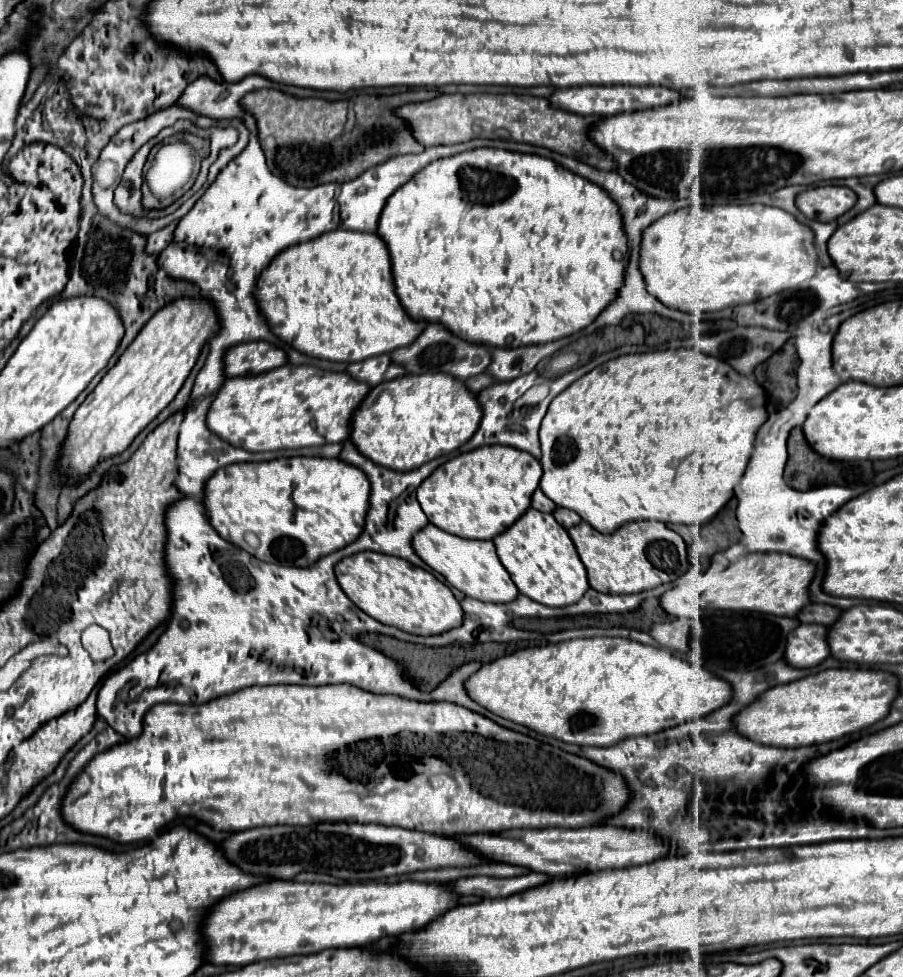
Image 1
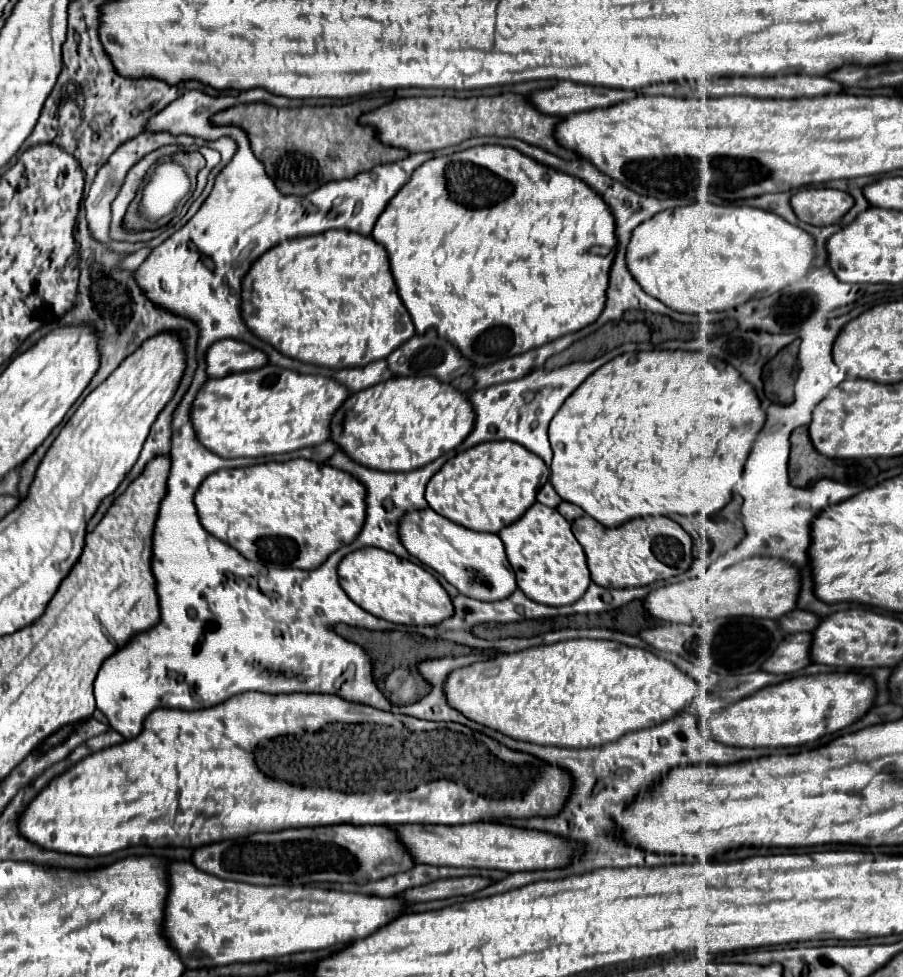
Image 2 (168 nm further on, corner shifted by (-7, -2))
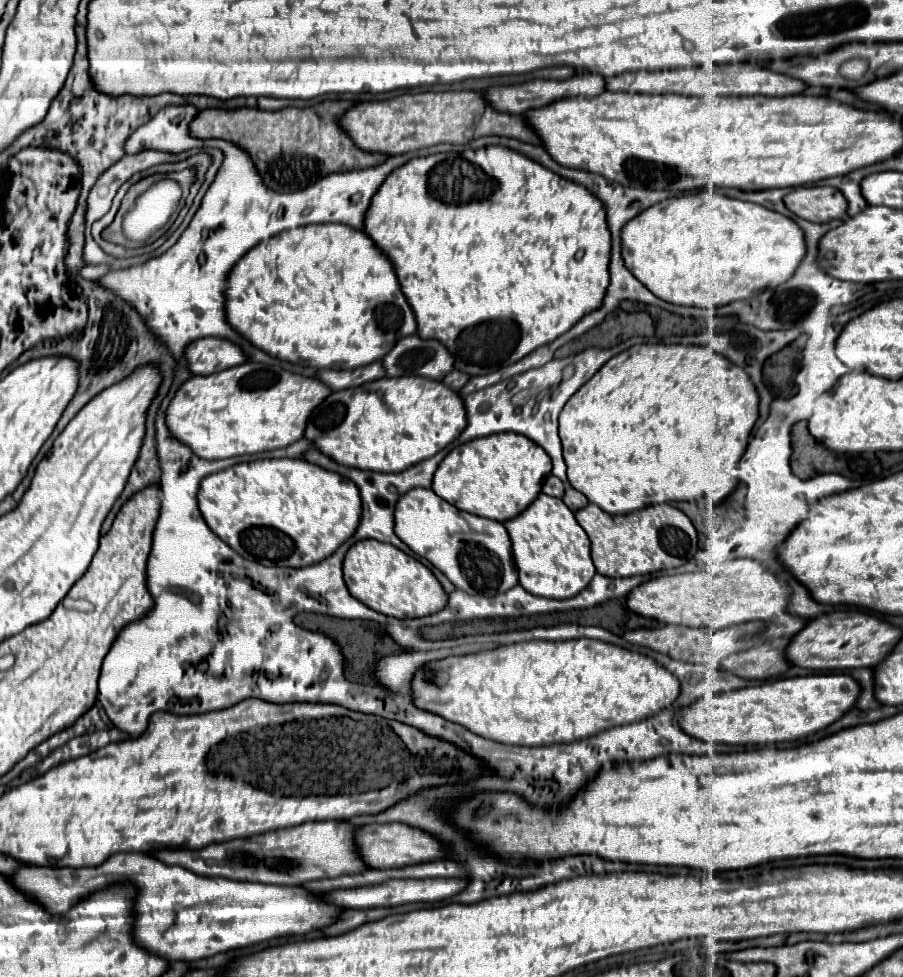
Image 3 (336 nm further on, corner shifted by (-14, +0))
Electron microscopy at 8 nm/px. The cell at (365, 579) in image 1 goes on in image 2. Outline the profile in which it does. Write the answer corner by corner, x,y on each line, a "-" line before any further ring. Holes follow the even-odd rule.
365,547
345,555
339,563
339,585
359,607
391,623
435,625
453,615
447,591
431,573
383,549

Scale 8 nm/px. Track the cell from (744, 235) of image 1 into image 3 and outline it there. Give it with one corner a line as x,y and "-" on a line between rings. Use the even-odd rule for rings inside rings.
702,191
686,197
672,197
646,209
622,229
622,259
656,297
702,309
718,309
732,301
748,299
764,289
774,289
788,281
806,255
806,241
802,229
778,211
762,205
724,197
716,191

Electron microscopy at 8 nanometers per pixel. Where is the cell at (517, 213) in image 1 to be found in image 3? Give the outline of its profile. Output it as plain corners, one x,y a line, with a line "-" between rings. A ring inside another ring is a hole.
490,145
482,149
466,149
462,153
438,153
430,157
418,157
392,171
390,177
382,183
376,197
372,197
372,205
366,213
364,231
370,239
388,255
392,261
398,281
402,285
402,293
414,309
418,321
418,335
424,339
438,339
448,351
454,355
454,367
468,375
486,375
500,367
520,361
534,349
552,343
564,335
570,327
574,327
584,315
600,309
606,289
608,289
608,265
610,265
610,247
612,237
608,233
606,209
604,203
594,197
584,185
574,185
574,181
566,181
564,177
552,173
544,165
532,161
524,153
512,151
508,147

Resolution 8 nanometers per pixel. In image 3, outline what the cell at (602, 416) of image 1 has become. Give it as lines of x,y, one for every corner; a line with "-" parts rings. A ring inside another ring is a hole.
634,345
620,355
612,357
588,385
580,393
574,393
574,397
564,405
560,413
560,439
564,449
564,461
568,467
568,481
570,485
586,495
586,499
594,505
598,505
602,511
610,515
626,515
632,511
638,511
648,505
660,505
660,503
672,503
672,501
698,501
700,497
706,497
710,505
720,505
738,485
738,463
748,447
748,437
752,433
754,423
758,421
758,391
754,383
750,381
748,373
728,361
726,357
714,353
710,347
704,345

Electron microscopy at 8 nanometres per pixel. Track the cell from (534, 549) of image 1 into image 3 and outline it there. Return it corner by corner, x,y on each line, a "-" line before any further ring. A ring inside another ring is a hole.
540,493
540,497
536,497
536,501
520,517
506,521
504,527
512,539
512,553
518,567
520,585
528,593
548,599
570,599
586,589
596,575
588,535
562,499

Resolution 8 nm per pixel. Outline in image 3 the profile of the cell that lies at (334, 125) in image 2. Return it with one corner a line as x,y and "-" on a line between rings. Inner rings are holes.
322,101
306,109
286,107
280,111
262,111
248,107
230,111
204,109
190,123
190,133
200,139
216,137
236,143
250,153
258,173
270,189
274,189
276,193
294,193
318,183
318,179
330,173
368,169
388,159
388,155
384,153
362,151
340,127
342,113
354,105
356,101

